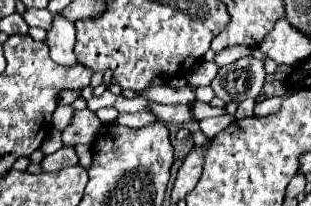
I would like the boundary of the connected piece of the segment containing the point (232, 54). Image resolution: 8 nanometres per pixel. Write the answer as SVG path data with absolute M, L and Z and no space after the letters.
M245 46L227 48L227 50L219 52L219 54L215 54L215 62L217 62L219 66L225 66L225 64L231 64L231 62L243 58L243 56L249 56L249 48L245 48Z

